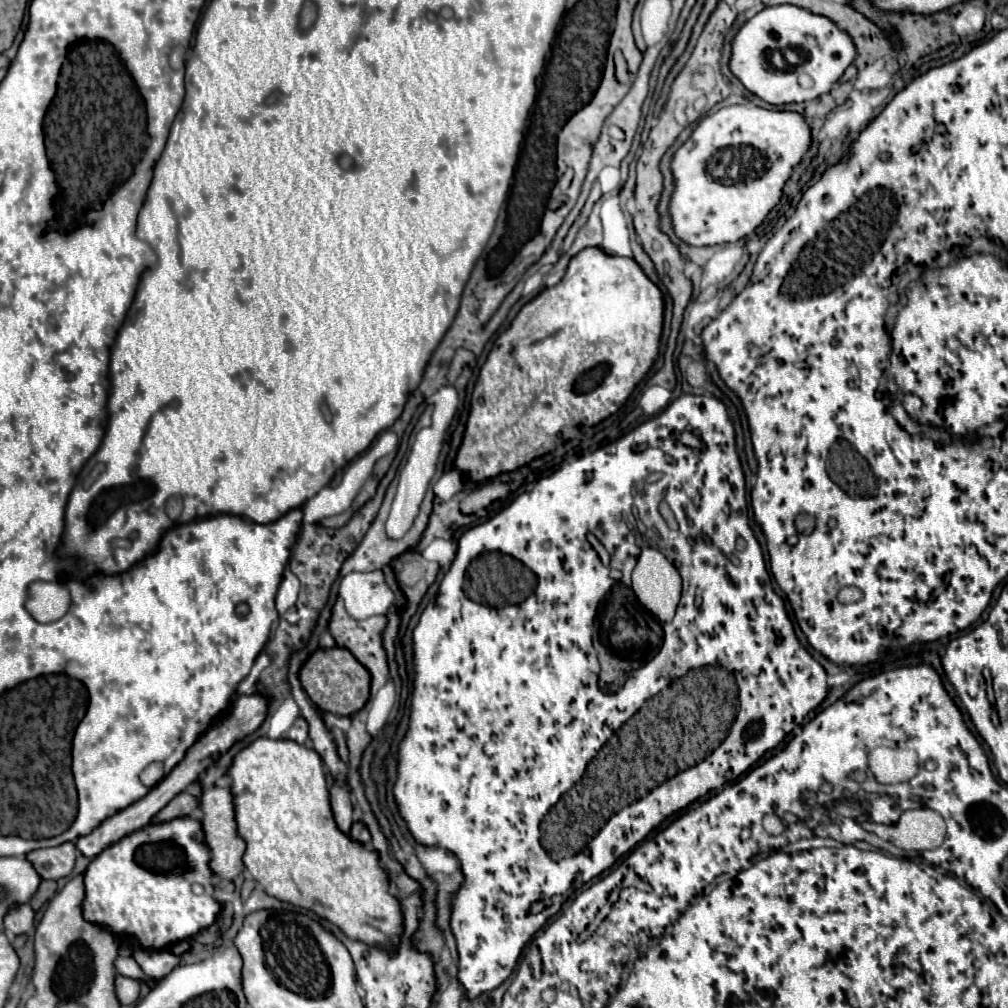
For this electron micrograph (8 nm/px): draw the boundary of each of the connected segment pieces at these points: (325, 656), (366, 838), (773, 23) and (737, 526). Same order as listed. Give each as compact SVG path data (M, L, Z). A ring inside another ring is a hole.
M319 648L313 652L299 670L299 680L311 702L321 712L337 716L351 716L361 710L369 698L369 672L357 662L347 648Z
M355 822L355 824L351 826L349 836L351 836L351 840L355 840L355 842L359 842L359 844L363 844L363 846L371 846L371 836L369 836L365 824L361 824L361 822Z
M781 4L781 6L763 8L739 28L739 32L731 40L729 70L745 86L745 90L759 96L761 100L769 104L791 104L791 102L813 100L828 93L853 60L855 60L853 42L829 18L811 14L809 10L803 10L791 4ZM803 74L807 76L807 86L799 82Z
M683 394L683 396L679 396L679 398L677 398L677 400L673 400L673 402L671 402L671 404L669 404L669 406L667 406L667 408L663 408L663 412L659 412L659 414L655 414L655 416L651 416L651 418L649 418L649 420L645 420L645 422L643 422L643 424L639 424L639 426L637 426L637 428L633 428L633 430L631 430L631 432L627 432L627 434L625 434L625 436L621 436L621 438L619 438L619 440L615 440L615 442L611 442L611 444L607 444L607 446L603 446L603 448L599 448L599 450L595 450L595 452L589 452L589 453L586 453L586 454L584 454L584 455L582 455L582 456L579 456L579 457L574 457L574 458L572 458L572 459L571 459L571 460L570 460L570 459L566 459L566 460L564 460L564 462L563 462L563 467L561 467L561 468L559 468L559 470L557 470L557 472L555 472L555 474L551 474L551 476L547 476L547 478L543 478L543 480L539 480L539 482L537 482L537 484L535 484L535 488L533 488L533 490L529 490L529 492L523 492L523 494L519 494L519 496L517 496L517 498L515 498L515 500L513 500L513 502L511 502L511 504L509 504L509 506L507 506L507 508L503 508L503 510L501 510L501 512L499 512L499 514L497 514L497 516L493 516L493 518L491 518L491 520L487 520L487 522L483 522L483 524L479 524L479 526L473 526L473 528L469 528L469 530L465 530L465 532L463 532L463 534L461 534L461 536L459 536L459 544L457 544L457 556L455 556L455 560L453 560L453 564L451 564L451 568L449 568L449 572L447 572L447 574L445 574L445 578L443 578L443 580L441 580L441 586L439 586L439 594L437 594L437 596L435 596L435 598L431 598L431 600L429 600L429 604L427 604L427 606L425 606L425 608L423 608L423 612L421 612L421 616L419 616L419 622L417 622L417 626L415 626L415 628L413 628L413 670L415 670L415 678L413 678L413 696L411 696L411 714L409 714L409 730L407 730L407 734L405 734L405 738L403 738L403 740L401 740L401 744L399 744L399 750L397 750L397 760L399 760L399 762L397 762L397 780L395 780L395 784L393 784L393 796L395 796L395 802L397 802L397 808L399 808L399 814L401 814L401 818L403 818L403 820L405 820L405 822L407 822L407 828L409 828L409 832L411 832L411 836L413 836L413 838L415 838L415 842L417 842L417 844L421 844L421 846L435 846L435 848L443 848L443 850L449 850L449 852L451 852L451 854L455 854L455 856L457 856L457 860L459 860L459 862L461 862L461 872L463 872L463 884L461 884L461 886L459 886L459 890L457 890L457 892L455 892L455 894L453 894L453 896L451 896L451 922L449 922L449 926L451 926L451 932L453 932L453 936L455 936L455 942L457 942L457 954L459 954L459 966L457 966L457 968L459 968L459 972L457 972L457 978L459 978L459 984L461 984L461 986L463 986L463 988L465 988L465 996L467 996L467 998L469 998L469 1000L473 1000L473 998L477 998L477 996L481 996L481 992L489 992L489 990L495 990L495 988L497 988L497 986L499 986L499 984L501 984L501 982L503 982L503 980L507 980L507 978L509 978L509 974L511 974L511 972L513 972L513 966L515 966L515 962L517 962L517 958L519 958L519 956L521 956L521 952L523 952L523 948L525 948L525 944L527 944L527 942L529 942L529 940L531 940L531 938L533 938L533 934L535 934L535 932L537 932L537 930L539 930L539 928L541 928L541 926L543 926L543 924L545 924L545 922L547 922L547 920L549 920L549 918L551 918L551 916L555 916L555 914L557 914L557 912L559 912L559 910L561 910L561 906L563 906L563 902L565 902L565 900L567 900L567 898L569 898L569 896L571 896L571 894L573 894L573 890L577 890L577 888L581 888L581 886L583 886L583 884L587 884L587 882L589 882L589 880L593 880L593 878L595 878L595 876L599 876L599 874L601 874L601 872L605 872L605 870L609 870L609 868L611 868L611 866L613 866L613 864L615 864L615 862L617 862L617 860L619 860L619 858L621 858L621 856L623 856L623 854L627 854L627 852L629 852L629 850L631 850L631 848L635 848L635 846L637 846L637 844L639 844L639 842L641 842L641 840L643 840L643 838L645 838L645 836L647 836L647 834L649 834L649 832L651 832L651 830L653 830L653 828L657 828L657 826L659 826L659 824L661 824L661 822L663 822L663 820L665 820L665 818L667 818L667 816L671 816L671 814L675 814L675 812L679 812L679 810L683 810L683 808L685 808L685 806L689 806L689 804L691 804L691 802L695 802L695 800L699 800L699 798L701 798L701 796L705 796L705 794L709 794L709 792L713 792L713 790L721 790L721 788L723 788L723 784L725 784L725 774L727 774L727 772L731 772L731 774L733 774L733 776L735 776L735 778L739 778L739 776L741 776L741 774L745 774L745 772L747 772L747 770L749 770L749 768L751 768L751 766L753 766L753 764L755 764L755 762L757 762L757 760L759 760L759 758L761 758L761 756L763 756L763 754L765 754L765 752L769 752L769 750L773 750L773 748L777 748L777 746L779 746L779 744L781 744L781 742L783 742L783 738L785 738L785 736L787 736L787 734L789 734L789 732L793 732L793 728L795 728L795 726L799 726L799 724L801 724L801 722L803 722L803 718L805 718L805 716L807 716L807 714L809 714L809 712L811 712L811 710L815 710L815 708L817 708L817 706L819 706L819 704L821 704L821 702L823 702L823 700L825 700L825 698L827 698L827 692L829 692L829 686L827 686L827 674L825 674L825 670L823 670L823 666L821 666L821 664L819 664L819 662L817 662L817 660L815 660L815 658L813 658L813 656L811 656L811 654L809 654L809 652L807 652L807 650L805 650L805 648L803 648L803 646L801 646L801 642L799 642L799 640L797 640L797 636L795 636L795 630L793 630L793 624L791 624L791 620L789 620L789 618L787 618L787 612L785 612L785 606L783 606L783 600L781 600L781 598L779 598L779 596L777 596L777 594L775 594L775 592L773 592L773 588L771 588L771 580L769 580L769 574L767 574L767 568L765 568L765 560L763 560L763 552L761 552L761 546L759 546L759 542L757 542L757 538L755 538L755 536L753 536L753 530L751 530L751 528L749 528L749 518L747 518L747 502L745 502L745 478L743 478L743 470L741 470L741 462L739 462L739 456L737 456L737 452L735 452L735 430L733 430L733 424L731 424L731 420L729 420L729 416L727 416L727 410L725 410L725 406L723 406L723 402L719 402L719 400L717 400L717 398L713 398L713 396L691 396L691 394ZM683 432L687 432L687 434L689 434L689 436L691 436L691 438L695 438L695 440L697 440L697 442L693 442L693 444L689 444L689 442L681 442L681 440L677 440L677 438L681 438L681 434L683 434ZM635 498L639 498L639 508L647 508L647 520L649 520L649 522L653 522L653 524L659 524L659 538L657 538L657 548L659 548L659 550L661 550L661 552L663 552L663 554L665 554L665 556L667 556L667 558L669 558L669 560L675 560L675 566L677 566L677 570L679 570L679 574L681 574L681 578L683 578L683 594L681 594L681 602L679 602L679 606L677 606L677 614L675 614L675 618L673 618L673 620L671 620L671 622L669 622L669 624L665 624L665 626L663 626L663 634L665 634L665 636L663 636L663 646L661 646L661 650L659 650L659 652L657 652L657 654L655 654L655 658L653 658L653 660L649 660L649 662L647 662L647 664L645 664L645 666L643 666L643 668L637 668L637 670L631 670L631 672L629 672L629 678L627 678L627 684L623 684L623 688L621 688L621 690L619 690L619 692L615 692L615 694L603 694L603 692L601 692L601 690L599 690L599 686L597 686L597 680L599 680L599 670L601 670L601 666L599 666L599 660L597 660L597 654L595 654L595 648L593 648L593 642L591 642L591 632L593 632L593 626L594 626L594 622L595 622L595 618L596 618L596 615L597 615L597 608L599 608L599 602L601 602L601 600L603 600L603 598L605 598L605 594L607 594L607 592L609 592L609 590L611 590L611 586L613 586L613 584L611 584L611 578L609 578L609 568L607 568L607 566L603 566L603 564L604 564L604 565L609 565L609 564L610 564L610 561L611 561L611 556L610 556L610 554L609 554L609 553L608 553L608 552L611 552L611 554L613 554L613 562L611 562L611 564L613 564L613 568L619 568L619 570L621 570L621 572L623 572L623 574L625 574L625 576L629 576L629 574L631 574L631 570L633 570L633 566L635 566L635 562L637 562L637 556L639 556L639 552L641 552L641 550L639 550L639 546L637 546L637 544L635 544L635 542L633 542L633 540L635 540L635 536L633 536L633 534L631 534L631 532L629 532L629 530L625 530L625 520L623 520L623 518L625 518L625 512L629 512L629 508L633 508L633 506L635 506ZM661 502L667 502L667 504L669 504L669 508L671 508L671 510L673 510L673 514L675 514L675 520L677 520L677 530L671 530L671 528L669 528L669 526L667 526L667 524L665 524L665 520L663 520L663 518L661 518L661 514L659 514L659 504L661 504ZM485 550L497 550L497 552L503 552L503 554L509 554L509 556L513 556L513 560L515 560L515 558L517 558L517 560L515 560L515 562L509 562L509 564L507 564L507 562L505 562L505 564L491 564L491 562L489 562L489 558L481 558L481 552L485 552ZM519 560L521 560L521 562L523 562L523 564L525 564L525 566L527 566L527 568L529 568L529 570L531 570L531 572L523 572L523 564L521 564L521 562L519 562ZM487 578L491 578L491 580L497 580L497 582L493 582L493 584L487 584ZM707 664L719 664L719 666L723 666L723 668L727 668L727 670L729 670L729 672L733 672L733 676L735 676L735 678L737 678L737 686L739 686L739 714L737 714L737 718L735 718L735 722L733 722L733 726L731 726L731 732L729 732L729 736L727 736L727 738L725 738L725 742L723 742L723 744L721 744L721 746L719 746L719 748L717 748L717 750L715 750L715 752L713 752L713 754L711 754L711 756L709 756L709 758L705 758L705 760L703 760L703 762L699 762L699 764L695 764L695 766L693 766L693 768L689 768L689 770L685 770L685 772L679 772L679 774L677 774L677 776L673 776L673 778L671 778L671 780L667 780L667 782L663 782L663 784L661 784L661 786L657 786L657 788L655 788L655 790L651 790L651 792L649 792L649 794L647 794L647 796L645 796L645 798L641 798L641 800L637 800L637 802L633 802L633 804L629 804L629 806L627 806L627 808L623 808L623 810L619 810L619 812L617 812L617 814L615 814L615 816L611 816L611 818L609 818L609 820L607 820L607 824L605 824L605 826L603 826L603 828L601 828L601 830L599 830L599 834L597 834L597 836L595 836L595 838L593 838L593 840L591 840L591 842L589 842L589 844L587 844L587 848L583 848L583 850L581 850L581 852L579 852L579 854L577 854L577 856L571 856L571 858L565 858L565 860L559 860L559 862L553 862L553 860L551 860L551 858L549 858L549 856L547 856L547 854L545 854L545 850L543 850L543 848L541 848L541 844L539 844L539 822L541 822L541 818L543 818L543 816L545 816L545 814L547 814L547 812L549 812L549 808L551 808L551 806L555 806L555 804L557 804L557 802L559 802L559 796L561 796L561 794L565 794L565 792L567 792L567 790L569 790L569 788L571 788L571 786L573 786L573 784L575 784L575 782L579 782L579 780L581 780L581 776L583 776L583 772L585 772L585 768L587 768L587 764L589 764L589 762L591 762L591 760L593 760L593 756L595 756L595 754L597 754L597 752L599 752L599 750L601 750L601 746L603 746L603 744L605 744L605 742L607 742L607 740L609 740L609 738L611 738L611 736L613 736L613 734L615 734L615 730L619 730L619 728L621 728L621 726L623 726L623 722L627 722L627 720L629 720L629 718L631 718L631 716L633 716L633 714L635 714L635 712L637 712L637 710L639 710L639 708L641 708L641 706L643 706L643 702L645 702L645 700L649 700L649 698L651 698L651 696L655 696L655 694L659 694L659 692L661 692L661 690L663 690L663 688L665 688L665 686L669 686L669 684L671 684L671 682L673 682L673 680L677 680L677 678L681 678L681 676L685 676L685 674L687 674L687 672L689 672L689 670L691 670L691 668L701 668L701 666L707 666Z

